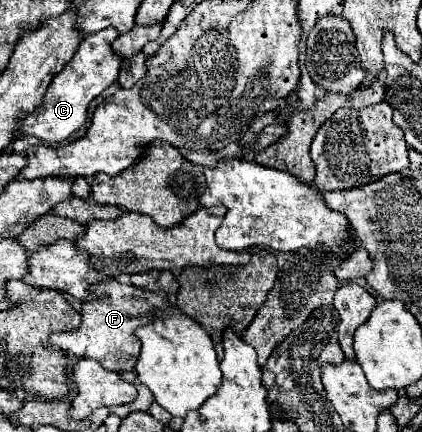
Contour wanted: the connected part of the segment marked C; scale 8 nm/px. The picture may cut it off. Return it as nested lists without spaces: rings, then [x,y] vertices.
[[[108,26],[90,36],[86,34],[82,44],[78,46],[78,50],[74,52],[72,60],[50,82],[42,104],[24,118],[24,122],[18,130],[18,136],[30,134],[30,136],[36,136],[36,138],[48,140],[48,142],[60,142],[60,140],[66,140],[68,136],[72,136],[84,124],[88,104],[100,92],[104,92],[112,82],[116,82],[116,78],[120,74],[120,66],[122,66],[124,58],[120,58],[120,54],[116,54],[112,50],[112,42],[118,36],[120,36],[120,32],[114,26]]]

